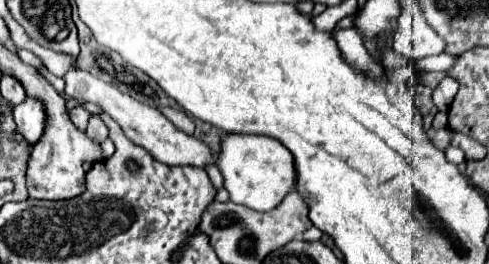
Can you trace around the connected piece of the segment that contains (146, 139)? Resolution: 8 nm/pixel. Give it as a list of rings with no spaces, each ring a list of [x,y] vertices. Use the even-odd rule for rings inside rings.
[[[69,69],[63,77],[65,81],[65,91],[75,97],[75,99],[83,99],[83,101],[91,101],[95,103],[97,107],[101,107],[103,113],[111,115],[123,129],[123,133],[133,141],[137,143],[139,147],[147,149],[157,161],[161,163],[167,163],[167,165],[195,165],[195,167],[205,167],[207,163],[213,163],[213,153],[211,149],[195,139],[195,137],[189,137],[185,135],[183,131],[177,131],[175,125],[155,107],[149,107],[149,105],[143,105],[139,103],[137,99],[121,93],[119,89],[115,89],[113,85],[97,79],[95,75],[91,75],[89,71],[83,71],[83,69]]]

